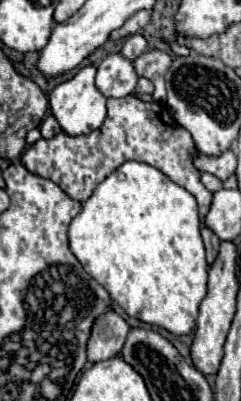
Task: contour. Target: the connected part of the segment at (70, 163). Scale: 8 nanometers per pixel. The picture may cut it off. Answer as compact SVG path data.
M130 94L126 98L108 98L108 116L98 130L76 138L70 138L64 132L52 140L40 138L34 146L24 150L20 164L32 174L58 184L72 200L86 202L96 184L104 180L104 176L112 174L122 162L146 162L162 170L162 174L166 174L172 182L184 186L198 200L200 218L204 220L212 202L212 194L202 186L200 172L192 164L194 152L196 148L192 136L176 124L166 104L142 102Z

